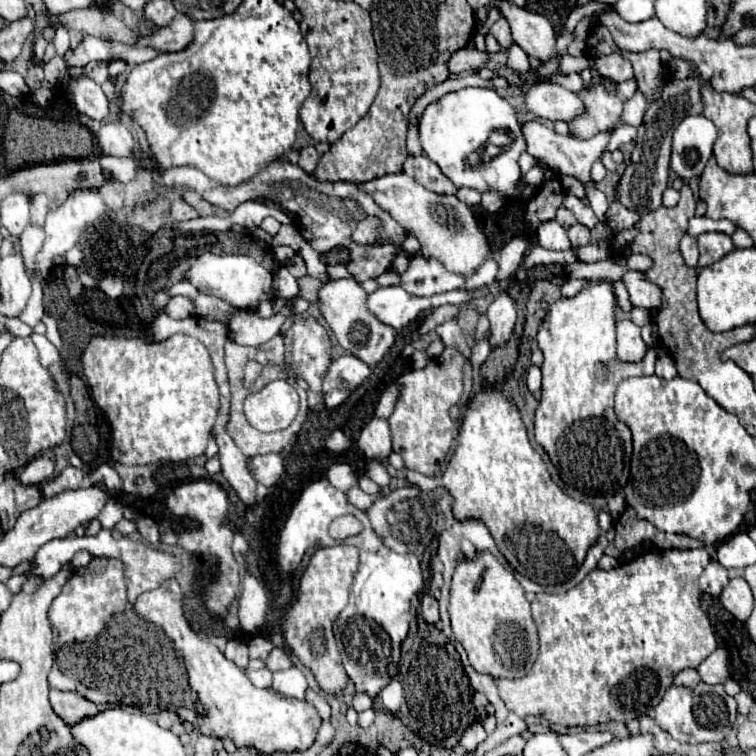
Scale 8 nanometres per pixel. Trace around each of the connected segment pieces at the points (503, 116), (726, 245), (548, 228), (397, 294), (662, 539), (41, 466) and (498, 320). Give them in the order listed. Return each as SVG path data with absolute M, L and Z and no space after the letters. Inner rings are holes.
M462 88L456 92L444 94L440 100L426 106L424 114L418 120L418 132L420 132L420 144L424 154L440 166L440 170L446 174L448 180L452 180L458 188L474 188L478 192L494 190L502 198L516 198L520 194L520 180L522 170L518 166L520 154L526 150L526 140L522 134L522 126L518 124L516 108L504 100L496 90L490 88ZM494 130L510 130L518 140L520 146L510 146L510 154L506 158L492 158L484 164L478 164L476 168L470 168L466 164L466 158L472 152L478 152L486 146L490 132Z
M706 232L698 236L698 248L700 248L700 260L698 266L710 266L718 262L722 256L726 256L730 250L734 250L732 238L722 232Z
M550 220L550 222L544 222L542 226L538 226L536 240L542 248L548 248L548 250L566 250L566 248L570 248L570 240L566 236L566 230L556 220Z
M388 286L372 292L368 296L368 306L378 320L394 326L396 330L402 330L404 326L414 322L424 308L430 306L430 300L414 296L402 286Z
M626 504L624 514L620 516L620 520L616 522L614 530L616 530L616 538L606 548L606 554L614 556L614 558L618 558L624 550L630 550L630 548L638 546L644 540L654 542L658 548L670 548L670 544L666 540L666 534L660 532L652 522L640 520L636 516L634 508L628 506L628 504Z
M38 456L22 470L18 480L24 486L38 486L40 482L50 480L52 474L54 474L54 462L48 456Z
M502 292L488 308L486 312L488 320L490 320L490 346L498 348L504 346L506 340L510 338L514 324L516 324L516 306L512 296L508 296L506 292Z

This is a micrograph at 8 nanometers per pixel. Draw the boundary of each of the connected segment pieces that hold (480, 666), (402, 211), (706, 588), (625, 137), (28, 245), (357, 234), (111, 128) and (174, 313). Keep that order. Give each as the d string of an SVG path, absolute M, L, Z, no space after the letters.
M490 552L478 554L476 560L464 560L454 572L450 590L450 620L456 640L468 654L470 666L480 674L490 674L492 678L524 678L538 654L538 630L530 614L530 602L524 596L522 586L516 582L510 570L506 570Z
M388 174L388 176L378 176L370 182L358 184L360 190L370 194L374 202L386 210L408 234L414 234L420 240L420 250L418 254L436 258L446 266L446 270L462 274L462 276L472 276L484 260L490 256L490 244L482 230L478 228L478 222L470 208L460 202L456 196L440 196L418 182L410 176L400 174Z
M714 560L700 574L700 588L710 596L718 596L726 586L726 582L728 582L728 570L724 566L718 566L718 562Z
M620 124L611 134L611 138L606 145L606 150L613 152L618 149L621 143L634 141L637 136L637 128L628 124Z
M26 226L26 230L22 232L20 240L22 240L24 264L26 264L26 268L30 270L30 274L36 276L36 274L34 274L34 258L36 258L36 252L42 248L42 242L44 242L42 228L40 228L40 226Z
M366 218L358 222L354 230L354 242L358 244L374 244L378 242L378 220L376 218Z
M120 122L104 124L98 130L96 138L104 156L130 156L132 154L132 148L134 148L132 132Z
M172 296L166 312L168 312L172 318L188 318L188 316L194 316L194 314L196 314L196 306L194 306L194 302L192 302L190 298L186 298L186 296Z

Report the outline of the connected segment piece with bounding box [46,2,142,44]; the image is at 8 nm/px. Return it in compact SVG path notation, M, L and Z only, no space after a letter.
M116 2L108 12L102 12L98 8L86 8L86 10L70 10L66 14L50 14L50 12L46 14L46 20L54 26L62 24L66 28L82 30L88 36L120 40L126 44L134 44L136 32L132 26L136 26L140 18L142 18L140 12L130 10L122 2Z

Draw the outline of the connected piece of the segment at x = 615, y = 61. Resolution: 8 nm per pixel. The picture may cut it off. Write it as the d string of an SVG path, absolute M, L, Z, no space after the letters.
M608 54L602 58L592 58L590 66L594 70L598 70L604 78L610 78L612 82L626 82L626 80L634 78L630 60L622 58L620 54Z

